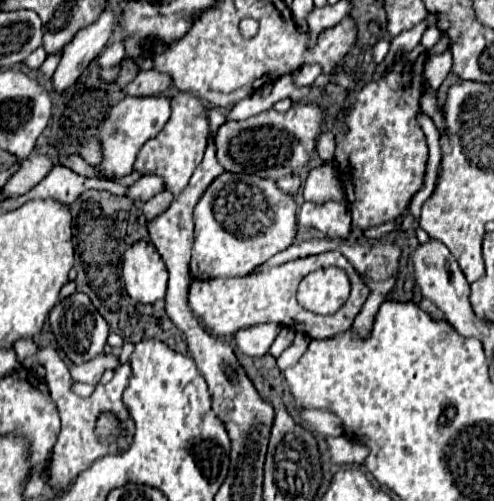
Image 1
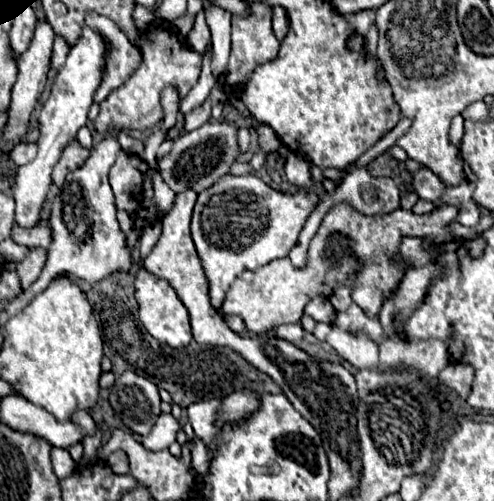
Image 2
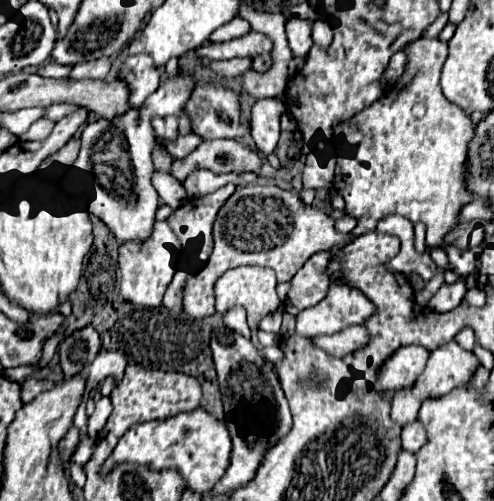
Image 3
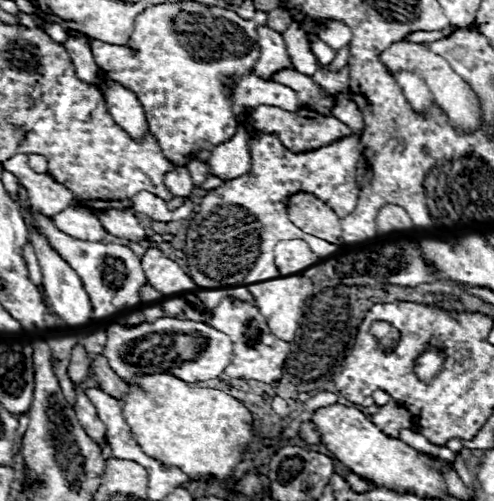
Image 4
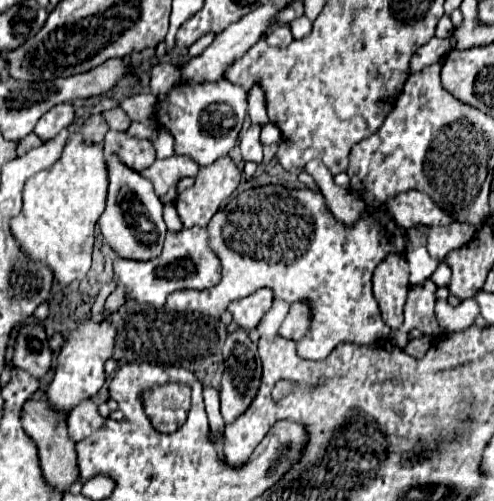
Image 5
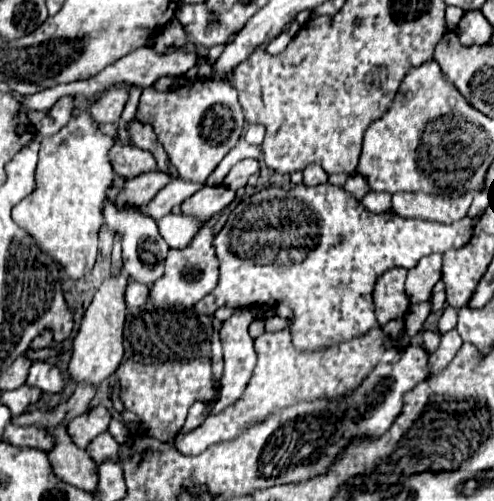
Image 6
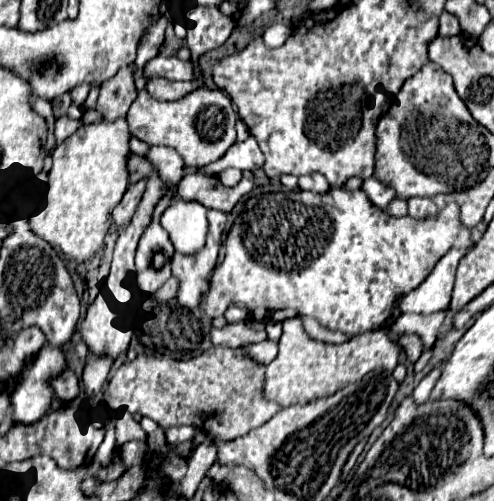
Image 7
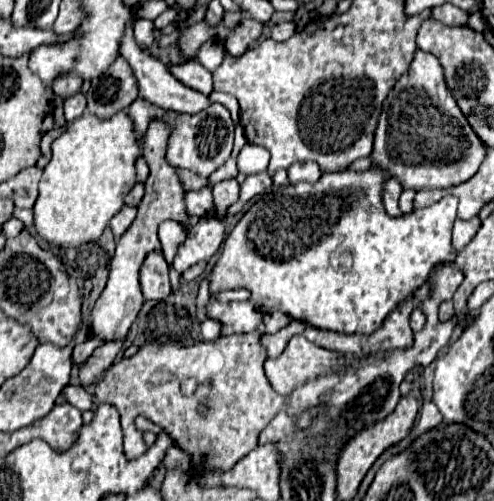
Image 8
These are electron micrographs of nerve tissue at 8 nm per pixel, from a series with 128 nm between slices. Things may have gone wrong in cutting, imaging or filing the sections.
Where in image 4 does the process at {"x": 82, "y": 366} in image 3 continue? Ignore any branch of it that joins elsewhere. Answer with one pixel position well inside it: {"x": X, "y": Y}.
{"x": 307, "y": 431}

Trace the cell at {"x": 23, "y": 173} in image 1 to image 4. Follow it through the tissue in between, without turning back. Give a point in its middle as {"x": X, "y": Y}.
{"x": 110, "y": 381}

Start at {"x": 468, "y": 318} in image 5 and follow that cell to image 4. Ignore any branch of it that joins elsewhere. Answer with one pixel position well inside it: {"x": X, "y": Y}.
{"x": 338, "y": 81}

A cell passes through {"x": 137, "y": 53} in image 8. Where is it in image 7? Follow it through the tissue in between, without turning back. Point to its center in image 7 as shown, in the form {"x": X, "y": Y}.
{"x": 162, "y": 89}

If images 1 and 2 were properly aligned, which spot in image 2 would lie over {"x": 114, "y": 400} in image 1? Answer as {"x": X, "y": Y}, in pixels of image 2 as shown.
{"x": 197, "y": 444}

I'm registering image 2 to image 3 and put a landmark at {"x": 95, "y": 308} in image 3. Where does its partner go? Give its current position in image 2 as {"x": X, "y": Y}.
{"x": 132, "y": 369}

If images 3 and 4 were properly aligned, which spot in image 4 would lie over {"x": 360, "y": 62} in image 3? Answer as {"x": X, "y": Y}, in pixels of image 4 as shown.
{"x": 74, "y": 121}

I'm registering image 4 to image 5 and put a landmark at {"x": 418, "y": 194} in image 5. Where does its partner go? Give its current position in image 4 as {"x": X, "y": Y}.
{"x": 219, "y": 81}

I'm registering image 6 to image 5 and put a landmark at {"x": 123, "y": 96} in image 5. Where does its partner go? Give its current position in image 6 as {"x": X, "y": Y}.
{"x": 125, "y": 95}

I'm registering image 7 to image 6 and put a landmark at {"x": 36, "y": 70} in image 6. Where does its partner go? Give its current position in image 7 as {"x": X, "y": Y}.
{"x": 52, "y": 69}

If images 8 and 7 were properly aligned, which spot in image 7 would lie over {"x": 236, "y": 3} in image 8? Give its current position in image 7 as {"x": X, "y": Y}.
{"x": 233, "y": 7}

